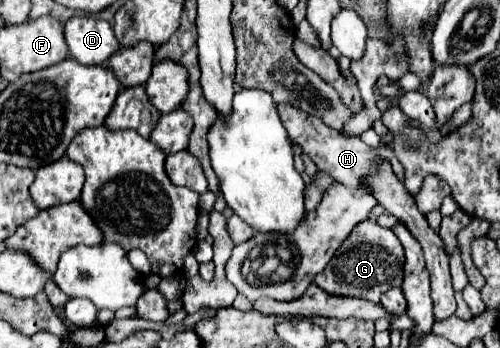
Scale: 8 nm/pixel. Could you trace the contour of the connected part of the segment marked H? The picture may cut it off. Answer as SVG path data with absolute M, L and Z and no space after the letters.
M279 104L277 110L279 110L281 122L283 122L283 126L285 126L287 134L289 134L289 140L293 144L297 144L303 150L303 154L307 154L321 172L329 174L335 182L339 182L343 186L349 186L349 188L365 186L371 192L371 196L377 200L377 204L381 204L387 210L387 214L393 214L399 222L403 222L407 226L407 230L419 240L419 244L423 248L425 262L427 262L427 270L431 274L431 300L433 300L435 320L445 320L445 318L453 316L457 304L455 304L455 296L453 296L455 292L453 292L453 286L451 286L449 258L443 252L441 238L427 224L427 218L419 212L419 208L415 204L415 196L397 178L397 174L393 172L391 162L381 158L377 154L377 150L367 146L359 136L337 132L337 130L329 128L321 118L309 116L301 108L295 108L291 104Z

